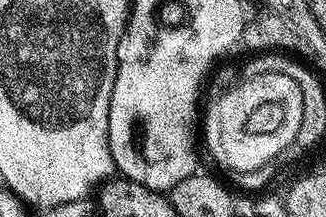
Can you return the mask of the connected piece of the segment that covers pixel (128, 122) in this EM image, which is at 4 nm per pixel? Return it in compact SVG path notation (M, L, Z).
M134 56L130 61L119 63L118 78L114 81L114 89L112 90L112 98L110 99L110 109L108 110L108 142L110 143L110 153L114 159L114 167L125 179L132 182L140 182L140 186L148 186L154 192L163 194L169 193L172 186L176 186L176 182L184 182L184 178L195 175L196 168L194 163L197 162L198 156L194 153L194 115L198 112L198 90L202 82L198 78L198 71L191 67L188 63L181 64L178 60L166 56L161 60L160 57L154 56L151 60L146 60L142 64L142 60L138 56Z

